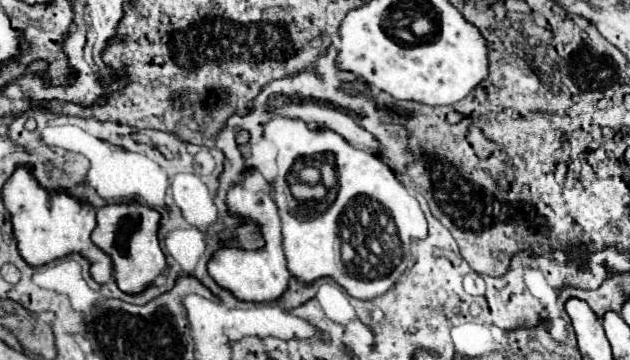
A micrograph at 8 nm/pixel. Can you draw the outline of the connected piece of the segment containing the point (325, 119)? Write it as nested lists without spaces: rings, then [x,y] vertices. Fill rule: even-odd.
[[[285,105],[285,107],[277,109],[277,115],[297,117],[311,131],[329,129],[329,131],[341,135],[347,143],[351,143],[355,147],[363,147],[363,149],[371,149],[371,151],[379,149],[379,145],[371,133],[367,133],[351,117],[347,117],[335,109],[327,109],[321,105],[291,105],[291,107]]]

